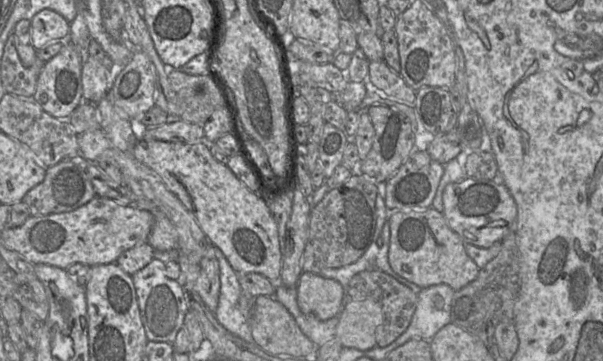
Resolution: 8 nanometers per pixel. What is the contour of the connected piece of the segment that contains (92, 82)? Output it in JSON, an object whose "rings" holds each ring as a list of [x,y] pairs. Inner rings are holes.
{"rings":[[[92,39],[88,44],[89,57],[82,65],[83,99],[89,103],[97,103],[108,93],[108,73],[113,61]]]}

